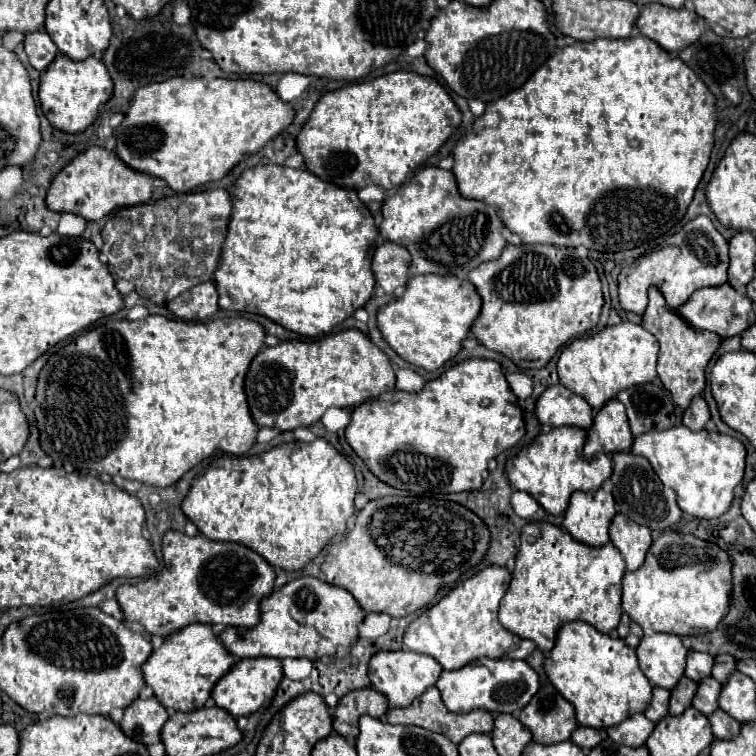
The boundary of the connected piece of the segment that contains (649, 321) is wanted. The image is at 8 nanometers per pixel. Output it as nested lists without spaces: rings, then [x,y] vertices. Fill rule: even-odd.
[[[649,288],[649,306],[647,306],[647,312],[643,314],[641,326],[647,332],[651,332],[661,344],[659,360],[657,360],[657,374],[663,386],[671,392],[673,402],[681,410],[689,408],[693,398],[703,394],[705,390],[705,368],[709,360],[713,358],[713,354],[717,352],[717,348],[721,346],[723,338],[715,336],[713,332],[703,332],[687,324],[675,310],[667,308],[667,302],[663,294],[659,292],[659,288]]]

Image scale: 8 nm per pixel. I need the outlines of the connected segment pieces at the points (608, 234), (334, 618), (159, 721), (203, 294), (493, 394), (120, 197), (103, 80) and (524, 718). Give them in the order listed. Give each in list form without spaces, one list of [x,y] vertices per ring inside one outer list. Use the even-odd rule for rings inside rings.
[[[633,36],[623,40],[597,38],[593,42],[575,42],[557,50],[533,76],[523,84],[523,88],[487,104],[487,110],[481,118],[475,120],[473,132],[465,134],[453,148],[453,174],[457,176],[459,192],[465,198],[483,200],[491,204],[501,216],[503,224],[521,236],[525,244],[557,244],[557,246],[585,246],[599,252],[625,252],[637,246],[643,246],[671,230],[685,214],[693,200],[695,188],[703,178],[703,172],[709,164],[711,150],[715,144],[715,126],[717,126],[717,106],[715,96],[709,88],[683,64],[677,56],[659,48],[653,40],[645,36]]]
[[[303,576],[287,582],[261,602],[261,622],[253,628],[225,628],[221,632],[223,646],[237,658],[309,658],[335,656],[337,648],[351,648],[359,638],[359,624],[365,620],[357,600],[339,586],[331,586],[319,578]]]
[[[137,698],[125,710],[125,718],[121,720],[119,726],[129,738],[149,746],[149,744],[161,742],[161,728],[167,720],[169,720],[169,714],[157,698],[151,698],[151,700]]]
[[[215,282],[197,284],[195,288],[183,292],[177,296],[177,300],[171,300],[167,308],[189,322],[203,322],[219,312],[219,292]]]
[[[465,360],[449,368],[441,378],[425,382],[421,392],[397,390],[391,400],[365,402],[353,410],[353,420],[345,430],[349,446],[361,456],[369,470],[383,482],[411,492],[463,492],[483,486],[483,472],[491,458],[517,446],[525,436],[523,410],[505,380],[503,366],[495,360]]]
[[[93,146],[81,152],[59,172],[59,176],[53,178],[45,202],[55,212],[73,212],[87,220],[103,220],[123,206],[149,202],[153,194],[153,180],[153,176],[127,168],[123,160],[117,160],[115,152]]]
[[[59,54],[57,60],[41,74],[39,84],[39,102],[45,118],[51,126],[63,132],[83,132],[99,116],[101,104],[113,96],[113,80],[105,64],[91,56],[91,60],[71,60],[65,54]]]
[[[553,684],[541,686],[527,708],[521,710],[519,720],[533,732],[533,740],[539,744],[569,740],[571,732],[579,728],[575,708],[571,708],[571,702],[567,702]]]

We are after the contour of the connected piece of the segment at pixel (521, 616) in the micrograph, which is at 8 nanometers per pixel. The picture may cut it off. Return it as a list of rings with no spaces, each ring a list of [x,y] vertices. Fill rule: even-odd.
[[[527,524],[521,532],[511,586],[499,606],[499,620],[511,634],[533,640],[543,652],[553,650],[555,636],[567,622],[581,620],[611,634],[623,614],[621,580],[625,572],[625,560],[613,544],[593,548],[573,540],[559,526]]]

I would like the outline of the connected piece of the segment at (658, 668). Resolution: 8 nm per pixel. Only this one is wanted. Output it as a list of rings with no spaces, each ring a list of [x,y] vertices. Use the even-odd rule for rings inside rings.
[[[651,634],[643,636],[637,646],[637,658],[643,674],[659,688],[675,688],[685,676],[689,648],[683,646],[681,636]]]

